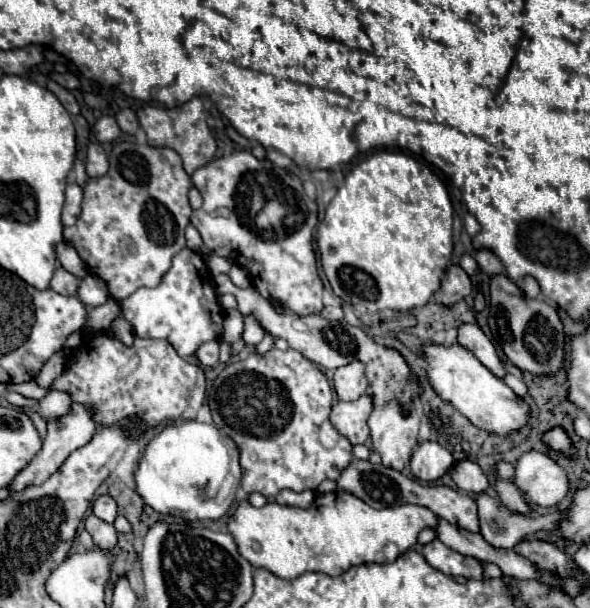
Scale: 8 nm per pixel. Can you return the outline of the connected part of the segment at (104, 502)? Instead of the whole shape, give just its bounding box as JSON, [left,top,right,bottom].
[93,496,117,522]

